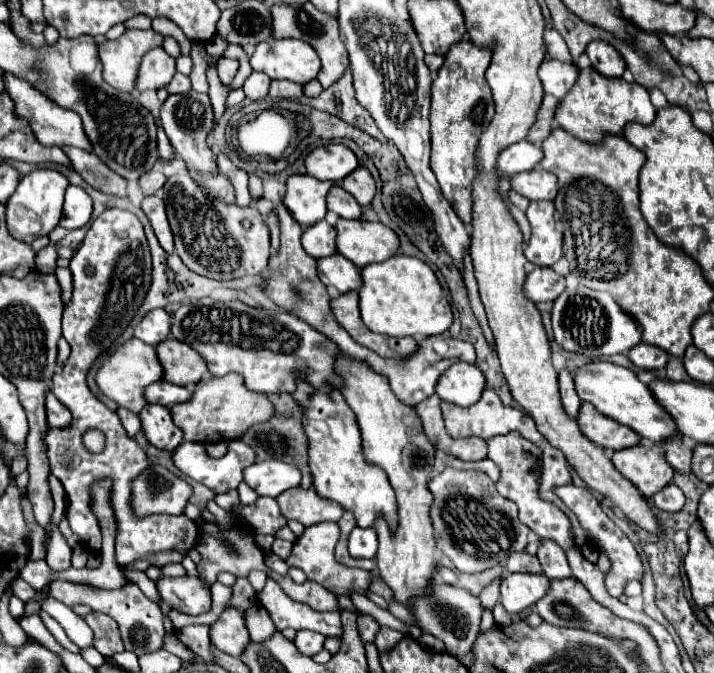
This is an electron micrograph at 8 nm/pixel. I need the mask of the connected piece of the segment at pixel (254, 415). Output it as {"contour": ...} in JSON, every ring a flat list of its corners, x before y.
{"contour":[[226,374,222,378,210,376,196,384,194,396,188,402,174,404,172,408,174,424,180,426,184,432,184,440,190,442,222,442,222,440,236,440,240,438,250,426,262,424,270,420,274,414,274,404,268,400,266,394,252,392,244,388,244,378,240,374]]}

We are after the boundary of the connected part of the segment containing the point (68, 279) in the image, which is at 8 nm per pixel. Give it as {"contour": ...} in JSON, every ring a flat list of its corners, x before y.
{"contour":[[56,268,54,274,56,274,60,286,64,288,64,290,62,290,62,294,64,294,64,302,68,302,70,296,72,296,72,274,70,274,68,268]]}

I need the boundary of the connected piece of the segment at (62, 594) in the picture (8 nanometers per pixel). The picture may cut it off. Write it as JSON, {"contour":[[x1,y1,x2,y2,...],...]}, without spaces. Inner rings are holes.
{"contour":[[14,580,12,588,14,588,14,596,20,598,24,604,50,596,50,598,56,598,56,600,64,602,66,606,86,604,92,610,100,610,100,612,112,616,118,622,118,628,120,628,120,634,122,634,122,642,124,642,124,650,128,650,128,652,134,652,134,654,156,652,156,650,160,650,164,646,164,624,162,624,160,606,156,602,152,602,150,598,146,598,144,592,132,582,128,582,122,590,112,590,112,592,110,590,100,590,100,588,98,590,86,588,82,584,74,584,74,582,66,582,66,580,56,580,56,584,50,584,46,594,34,590,24,580]]}

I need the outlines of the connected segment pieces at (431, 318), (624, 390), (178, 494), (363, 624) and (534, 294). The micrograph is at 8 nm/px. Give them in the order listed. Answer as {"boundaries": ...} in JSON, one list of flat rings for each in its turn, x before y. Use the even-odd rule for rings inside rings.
{"boundaries":[[[404,254,392,256,386,262,362,268,364,286,360,290,360,312,364,324,378,334,394,338,414,338,422,342,430,336,444,334,454,320,448,298,434,274,434,270,420,258]],[[604,360,588,362,574,372,574,384,576,384,576,392,582,402,590,402,598,412,632,428,642,438,662,444,664,440,678,434,674,420,670,418,670,414,666,414,662,410,662,406,658,406,658,402,652,398,652,392,648,390,648,386,642,384,636,378,636,374,624,366,616,366,616,364,604,362]],[[150,466,132,480,132,512,138,516,182,514,192,486,164,466]],[[358,614,358,630,364,642,374,642,376,632,380,630,380,624,370,614]],[[536,268,534,272,528,274,524,292,532,302,552,302,560,292,566,290,566,280,564,276,556,274,552,268]]]}

